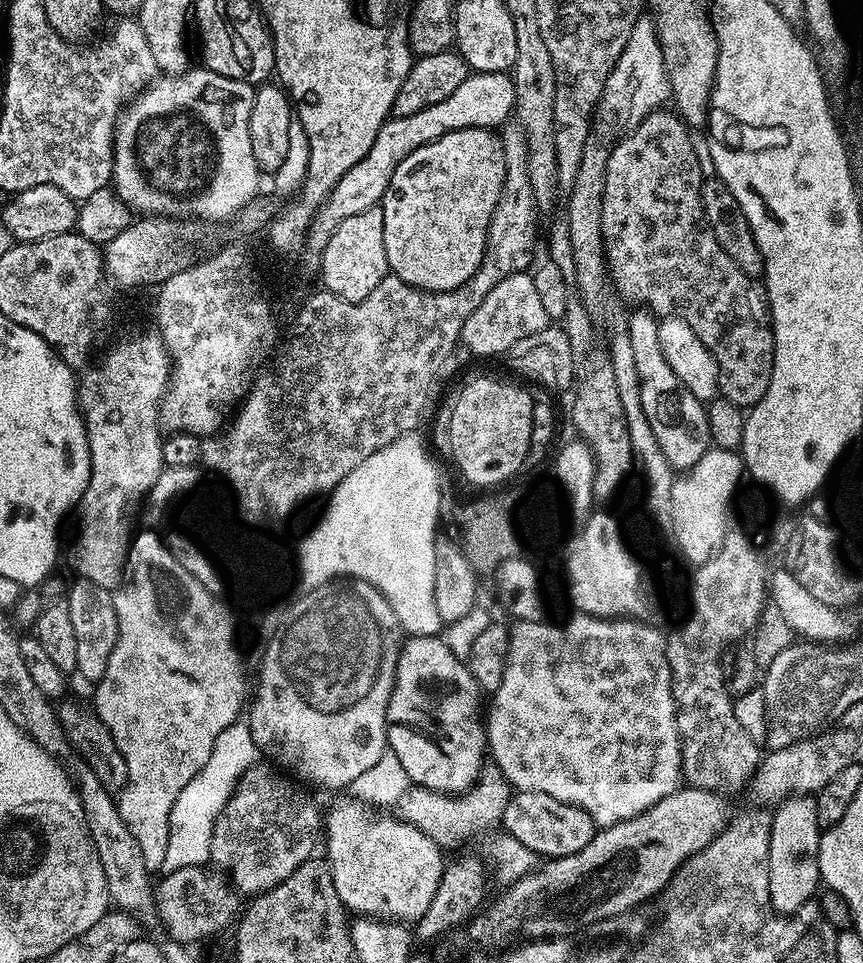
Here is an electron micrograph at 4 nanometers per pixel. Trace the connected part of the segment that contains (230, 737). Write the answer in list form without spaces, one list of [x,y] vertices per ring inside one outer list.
[[[237,720],[219,734],[206,765],[183,787],[171,808],[162,866],[164,872],[173,872],[186,866],[202,866],[211,859],[210,838],[213,836],[217,814],[225,808],[242,773],[257,763],[259,756],[260,751],[253,741],[247,721]]]

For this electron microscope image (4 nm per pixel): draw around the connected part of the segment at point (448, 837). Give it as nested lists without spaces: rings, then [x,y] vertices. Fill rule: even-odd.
[[[495,766],[481,767],[478,779],[480,781],[461,796],[448,796],[452,794],[435,788],[410,787],[398,803],[399,819],[422,830],[422,834],[444,848],[468,840],[479,832],[490,831],[503,821],[506,802],[510,802],[514,789]]]

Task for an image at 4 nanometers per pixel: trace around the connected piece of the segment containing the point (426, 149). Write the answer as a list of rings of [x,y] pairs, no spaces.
[[[459,128],[453,132],[447,132],[442,138],[414,150],[394,170],[390,178],[390,186],[386,190],[382,203],[382,238],[386,246],[386,258],[391,275],[396,276],[402,282],[406,282],[411,288],[420,288],[424,292],[449,292],[458,286],[462,286],[480,268],[484,260],[484,239],[488,233],[490,218],[496,209],[496,203],[500,197],[500,191],[504,185],[504,145],[501,137],[495,131],[486,128]]]

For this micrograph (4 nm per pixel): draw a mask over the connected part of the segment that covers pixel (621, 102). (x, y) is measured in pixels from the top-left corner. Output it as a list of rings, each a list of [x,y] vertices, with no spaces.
[[[642,14],[634,30],[630,30],[630,42],[626,42],[626,50],[622,50],[618,62],[614,62],[614,70],[610,70],[606,78],[606,86],[600,95],[598,116],[600,112],[606,123],[627,129],[634,118],[657,111],[663,105],[660,103],[667,101],[669,96],[668,71],[662,58],[656,23],[652,21],[651,15]]]

